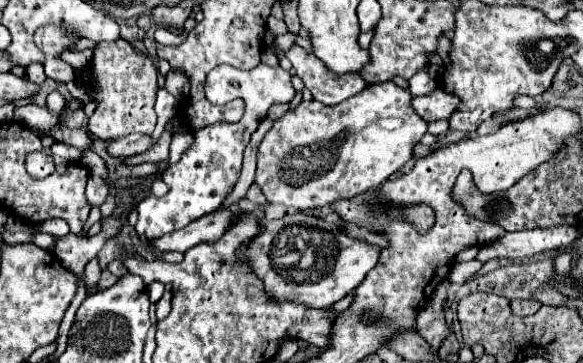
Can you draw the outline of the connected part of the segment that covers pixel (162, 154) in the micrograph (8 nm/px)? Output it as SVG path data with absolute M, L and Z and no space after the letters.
M169 121L169 125L165 127L159 143L157 143L153 149L141 153L141 155L127 157L127 165L139 165L139 163L145 163L145 161L153 161L153 163L167 161L167 159L169 159L169 145L171 145L171 133L169 133L169 129L171 129L171 121Z

